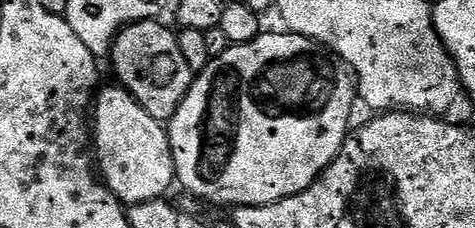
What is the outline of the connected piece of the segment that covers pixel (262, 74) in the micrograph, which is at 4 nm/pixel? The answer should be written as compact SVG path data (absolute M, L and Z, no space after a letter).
M263 32L256 40L245 42L239 46L230 44L223 54L215 53L203 70L197 71L190 91L184 100L174 110L168 119L168 133L170 136L170 161L174 168L177 185L183 186L190 194L211 202L214 206L267 206L287 198L293 194L304 192L328 168L328 164L338 155L340 148L346 143L350 126L350 113L356 103L356 79L349 66L332 50L326 49L319 42L313 42L299 34L281 32L282 34L269 34Z

